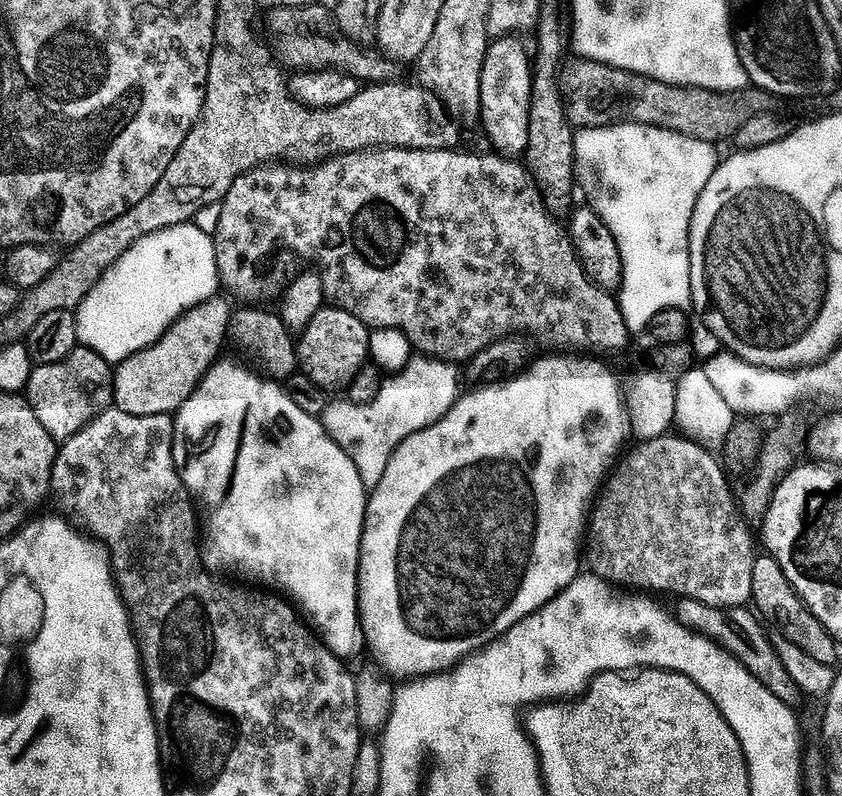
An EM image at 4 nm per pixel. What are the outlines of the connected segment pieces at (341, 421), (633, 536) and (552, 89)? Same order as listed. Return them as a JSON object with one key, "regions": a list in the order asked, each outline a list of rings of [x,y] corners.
{"regions":[[[[412,358],[403,369],[385,379],[382,390],[378,394],[378,398],[374,398],[374,402],[354,404],[341,398],[341,400],[334,401],[325,410],[324,416],[322,415],[324,429],[332,437],[332,441],[355,462],[365,489],[374,489],[378,486],[378,482],[382,482],[382,478],[386,474],[386,466],[396,452],[397,446],[406,438],[410,438],[410,434],[420,431],[422,427],[420,415],[424,412],[423,404],[429,404],[432,408],[440,408],[439,410],[447,410],[456,405],[462,387],[460,388],[460,376],[455,370],[457,369],[451,363],[445,363],[443,360]]],[[[665,434],[653,440],[645,440],[637,443],[635,445],[637,448],[634,449],[632,453],[629,451],[627,455],[615,465],[614,471],[609,475],[590,513],[590,519],[586,529],[587,571],[589,568],[594,575],[602,576],[606,580],[614,580],[638,588],[650,588],[654,592],[669,592],[672,598],[694,598],[698,602],[706,602],[706,606],[714,606],[715,608],[729,609],[747,605],[752,599],[754,562],[758,555],[758,549],[752,545],[752,536],[748,533],[746,528],[748,526],[742,521],[737,497],[732,497],[731,492],[724,488],[720,478],[720,466],[715,458],[712,457],[715,455],[713,455],[708,448],[700,443],[696,443],[692,439],[685,438],[683,435],[672,435],[673,434]]],[[[548,28],[540,40],[540,53],[534,56],[534,75],[532,78],[532,105],[530,106],[530,134],[528,135],[528,150],[526,167],[535,177],[540,186],[556,196],[564,196],[574,188],[574,165],[576,162],[576,138],[573,125],[567,120],[565,112],[566,96],[560,93],[560,80],[556,77],[556,64],[552,60],[560,60],[564,56],[564,40],[556,28]]]]}

